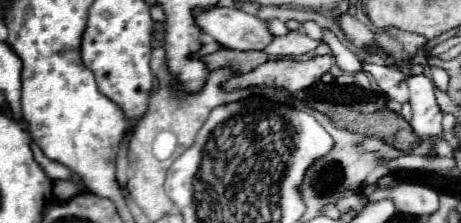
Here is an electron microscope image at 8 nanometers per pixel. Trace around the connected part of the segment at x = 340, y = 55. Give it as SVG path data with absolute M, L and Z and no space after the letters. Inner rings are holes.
M323 30L323 42L330 47L332 55L342 71L354 74L362 70L362 61L330 30Z

